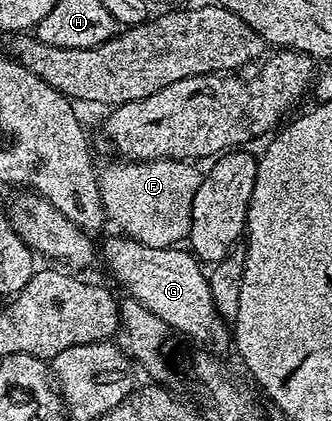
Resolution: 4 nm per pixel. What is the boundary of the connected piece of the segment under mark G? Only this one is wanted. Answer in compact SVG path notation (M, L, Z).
M123 235L115 236L104 241L104 265L118 284L128 288L127 296L156 313L158 319L168 324L169 330L185 333L205 350L215 350L215 345L233 344L229 322L214 307L208 273L195 253L184 247L147 245Z

